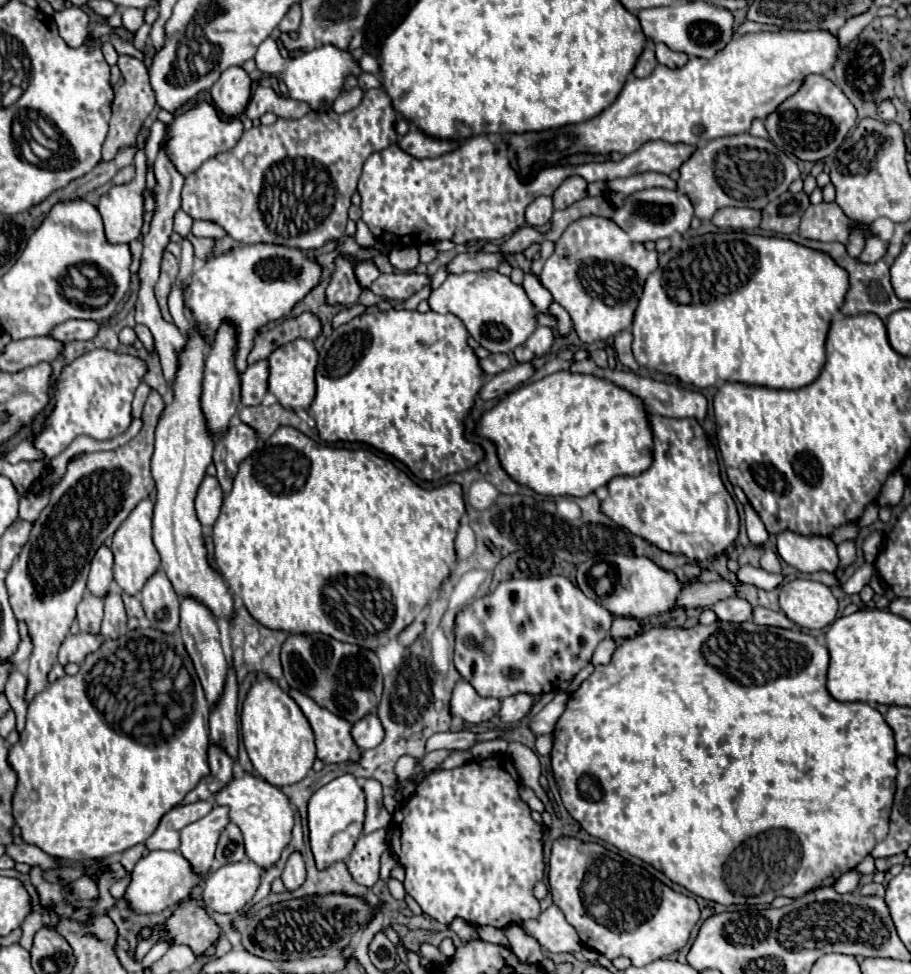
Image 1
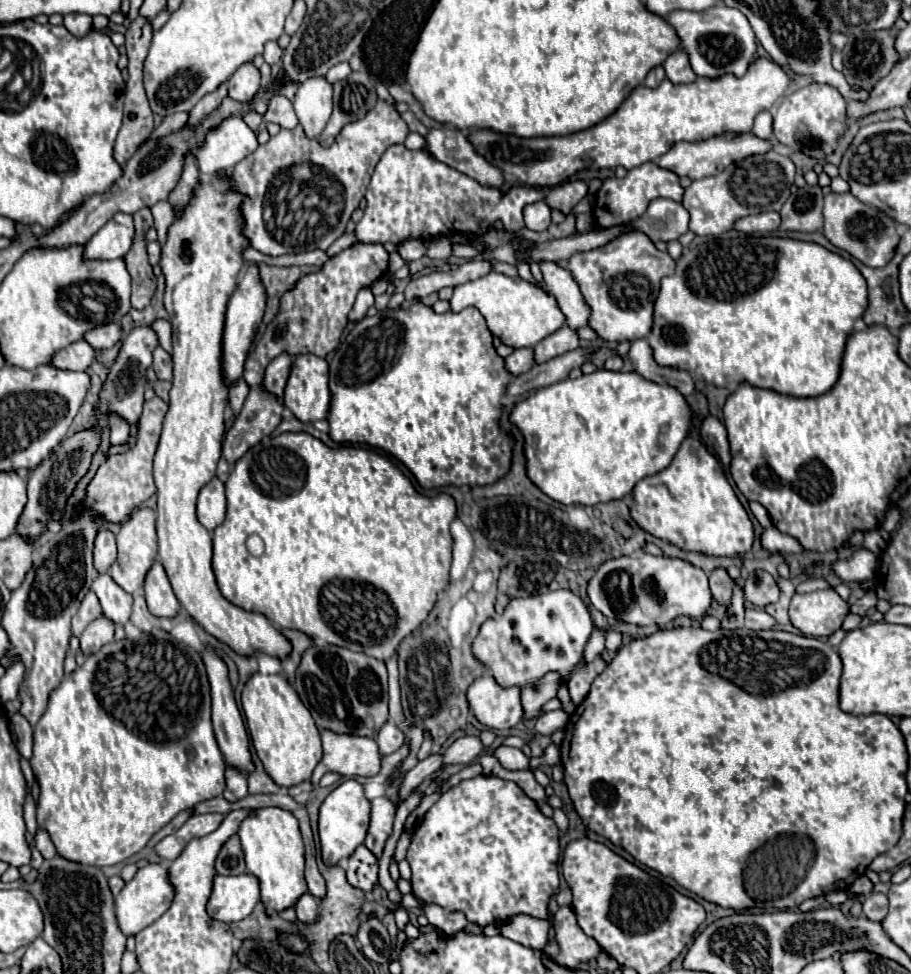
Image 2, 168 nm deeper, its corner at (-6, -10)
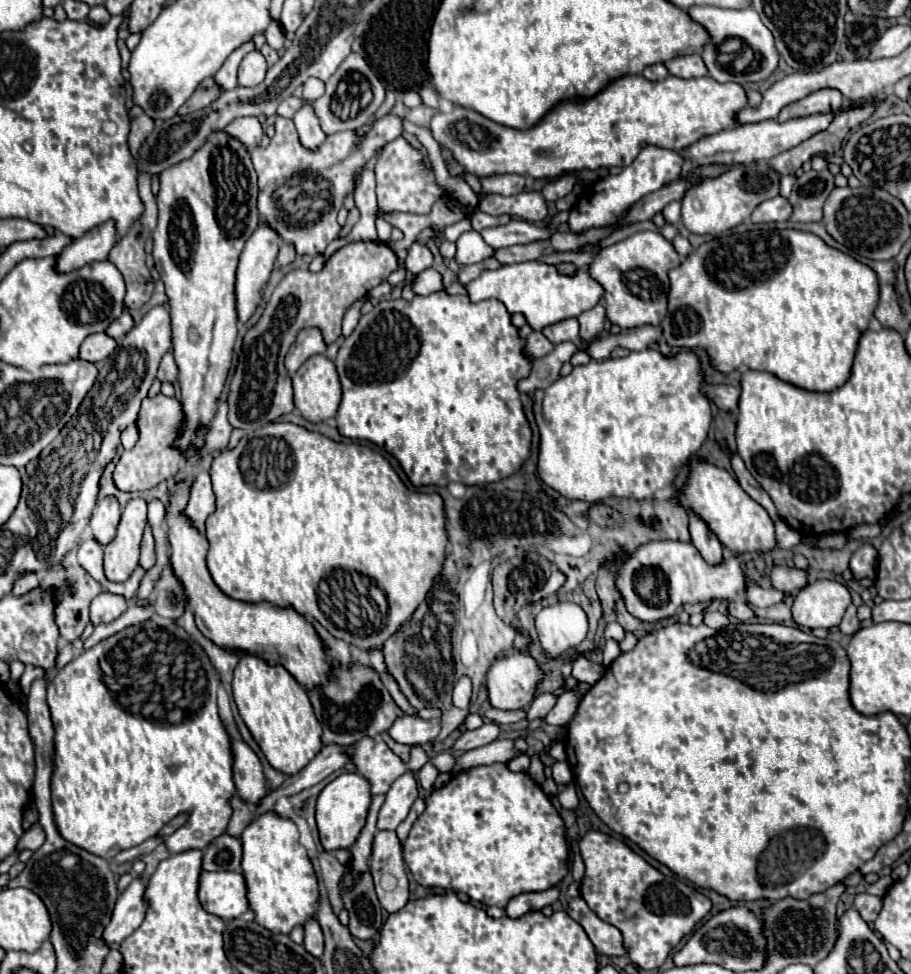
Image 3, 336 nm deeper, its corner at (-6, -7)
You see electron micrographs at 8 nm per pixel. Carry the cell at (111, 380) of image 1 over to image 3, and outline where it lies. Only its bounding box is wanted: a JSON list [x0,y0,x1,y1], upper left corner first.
[122,425,138,449]

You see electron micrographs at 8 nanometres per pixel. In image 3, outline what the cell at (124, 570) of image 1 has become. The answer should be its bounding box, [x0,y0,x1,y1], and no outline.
[104,499,146,583]

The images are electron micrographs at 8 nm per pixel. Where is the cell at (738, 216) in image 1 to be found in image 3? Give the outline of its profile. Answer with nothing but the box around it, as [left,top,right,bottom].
[752,195,790,223]

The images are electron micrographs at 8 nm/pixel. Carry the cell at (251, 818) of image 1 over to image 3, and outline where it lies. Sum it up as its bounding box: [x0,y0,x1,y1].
[242,813,318,935]

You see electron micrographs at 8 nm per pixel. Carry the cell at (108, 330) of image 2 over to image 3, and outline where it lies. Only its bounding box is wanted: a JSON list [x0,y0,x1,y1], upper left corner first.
[106,311,134,339]

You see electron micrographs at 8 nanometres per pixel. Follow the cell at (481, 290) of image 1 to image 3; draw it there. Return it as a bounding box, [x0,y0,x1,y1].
[466,261,604,331]

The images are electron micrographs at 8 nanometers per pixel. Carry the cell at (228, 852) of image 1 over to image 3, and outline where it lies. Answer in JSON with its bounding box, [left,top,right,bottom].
[202,833,242,871]

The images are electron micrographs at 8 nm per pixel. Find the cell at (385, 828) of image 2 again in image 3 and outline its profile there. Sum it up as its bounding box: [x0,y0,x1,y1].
[370,831,408,913]

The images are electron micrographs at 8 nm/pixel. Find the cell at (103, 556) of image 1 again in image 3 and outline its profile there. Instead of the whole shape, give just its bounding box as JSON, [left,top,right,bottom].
[90,497,120,545]

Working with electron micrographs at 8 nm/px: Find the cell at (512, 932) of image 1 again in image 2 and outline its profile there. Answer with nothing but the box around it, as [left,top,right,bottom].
[500,914,550,952]

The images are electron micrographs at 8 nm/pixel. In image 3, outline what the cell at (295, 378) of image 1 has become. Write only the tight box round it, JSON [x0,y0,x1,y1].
[294,355,342,423]

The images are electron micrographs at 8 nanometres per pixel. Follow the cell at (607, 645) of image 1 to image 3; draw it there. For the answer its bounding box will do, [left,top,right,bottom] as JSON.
[572,657,604,685]

